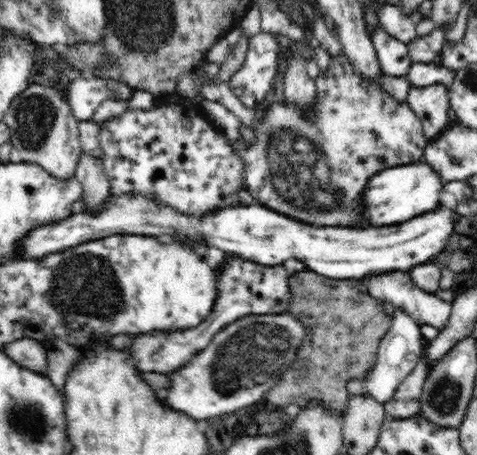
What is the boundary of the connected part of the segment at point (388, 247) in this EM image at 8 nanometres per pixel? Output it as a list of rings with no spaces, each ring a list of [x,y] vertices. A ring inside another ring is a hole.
[[[111,194],[100,210],[83,210],[59,223],[33,227],[27,237],[16,245],[16,255],[23,260],[41,259],[51,253],[111,235],[145,235],[168,239],[169,236],[181,236],[261,265],[274,266],[283,264],[287,259],[298,259],[303,261],[307,269],[319,275],[338,280],[361,280],[397,270],[405,272],[441,254],[457,225],[456,217],[460,215],[454,207],[439,205],[435,211],[389,227],[317,228],[285,217],[259,203],[225,206],[204,216],[193,216],[148,199],[148,195]]]

